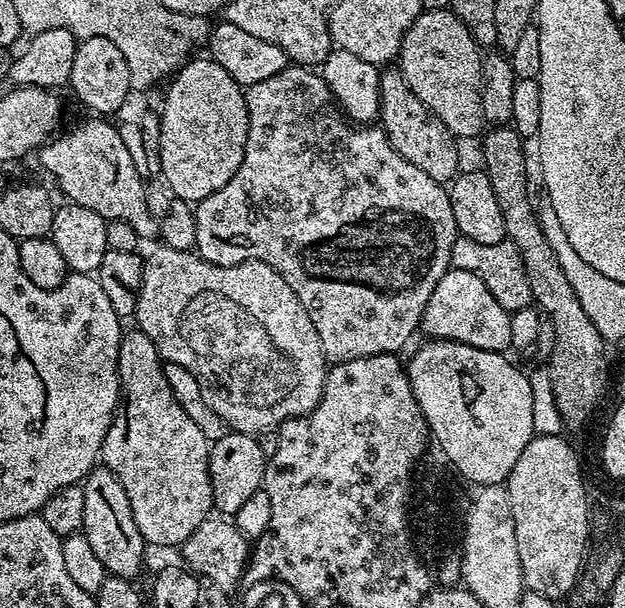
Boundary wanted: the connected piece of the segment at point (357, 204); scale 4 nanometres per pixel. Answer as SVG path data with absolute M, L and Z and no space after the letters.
M288 66L285 70L281 70L281 74L273 74L273 78L265 78L265 82L257 82L250 85L246 89L245 95L247 98L245 154L241 158L241 166L237 166L237 174L233 174L233 178L229 178L229 182L225 182L225 186L221 186L221 190L209 194L209 198L200 200L194 205L195 221L197 222L197 242L195 243L194 251L205 262L213 262L217 266L237 266L246 260L256 260L257 262L265 262L269 266L273 266L273 270L277 270L277 274L281 274L281 278L285 278L285 282L289 282L289 286L293 290L293 294L297 294L301 306L305 306L305 314L309 314L309 318L313 322L313 330L317 330L317 338L321 338L321 350L327 355L328 361L338 362L340 360L352 360L353 358L369 358L370 356L380 356L386 352L392 354L398 353L400 351L398 348L405 347L410 342L411 335L415 331L417 333L420 331L423 315L425 314L425 302L429 302L429 294L433 294L437 282L441 282L441 278L447 273L447 269L451 267L451 247L457 233L450 191L444 185L438 184L433 178L429 178L429 174L425 174L425 170L417 170L417 166L413 166L413 162L401 158L401 154L397 154L397 150L391 144L391 139L388 138L382 127L360 126L358 123L348 119L341 111L339 105L335 103L335 97L332 96L327 83L323 81L322 75L310 67Z

